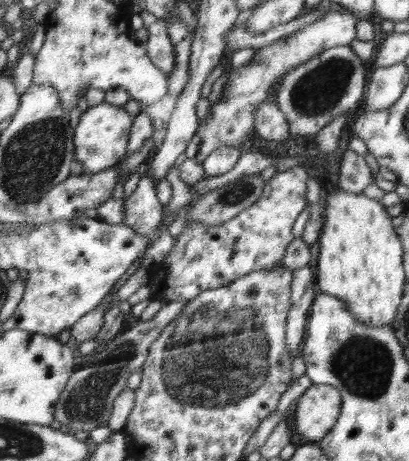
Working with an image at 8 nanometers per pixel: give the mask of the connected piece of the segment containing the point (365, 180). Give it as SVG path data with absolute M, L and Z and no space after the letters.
M346 149L343 156L340 162L339 189L360 194L373 182L372 168L365 162L364 155L353 150Z

